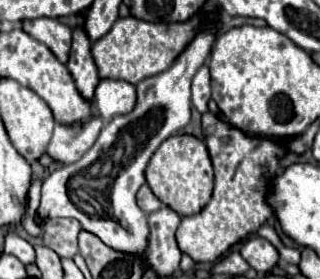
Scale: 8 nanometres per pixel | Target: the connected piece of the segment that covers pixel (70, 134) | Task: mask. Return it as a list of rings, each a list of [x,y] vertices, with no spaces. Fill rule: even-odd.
[[[97,113],[91,115],[87,123],[73,123],[73,125],[55,123],[55,131],[47,145],[47,153],[63,165],[75,163],[91,149],[101,127],[103,121]]]

